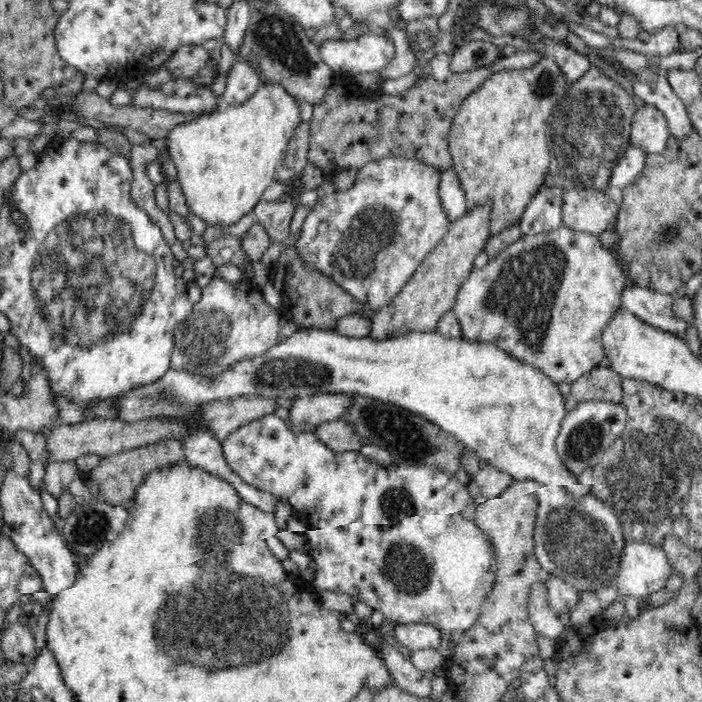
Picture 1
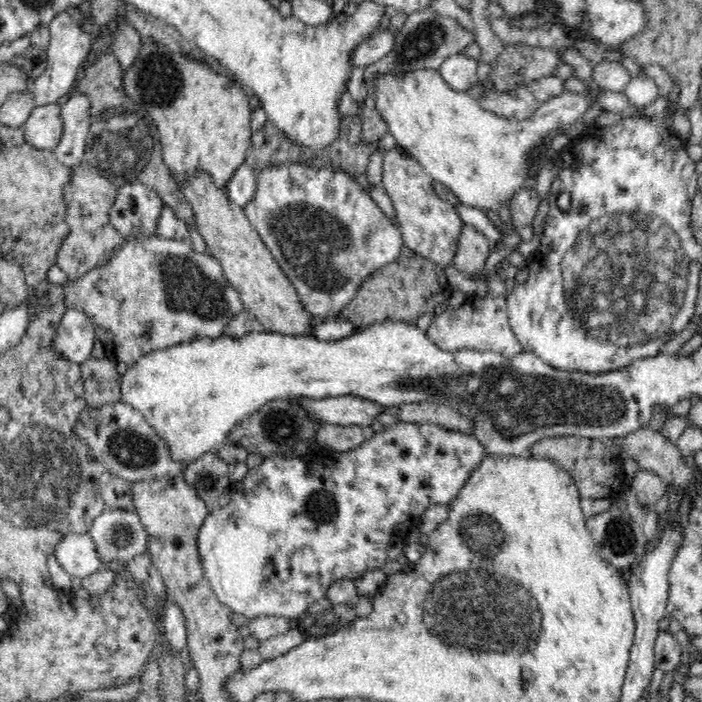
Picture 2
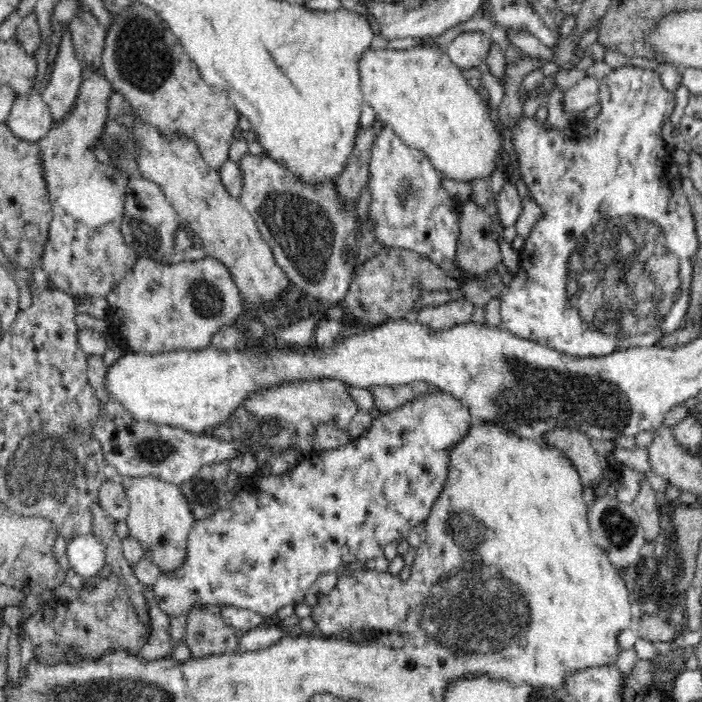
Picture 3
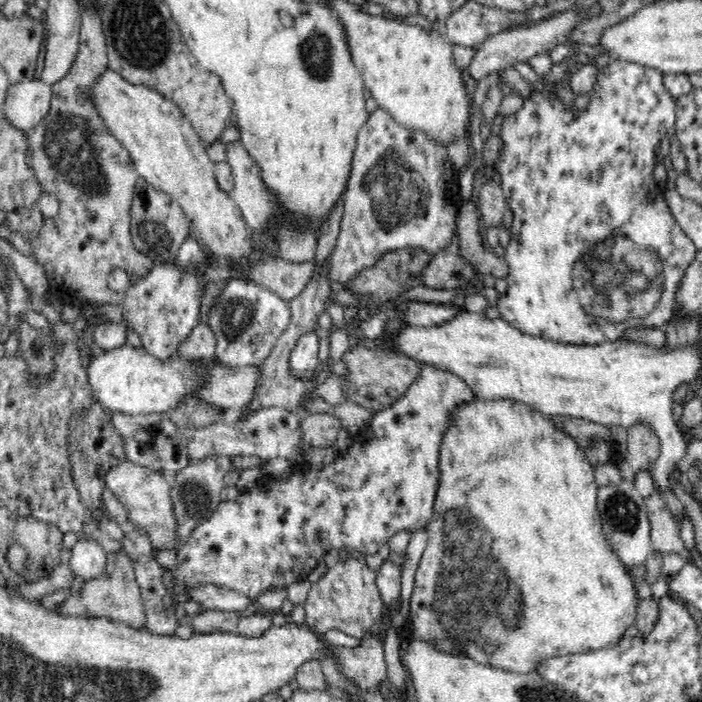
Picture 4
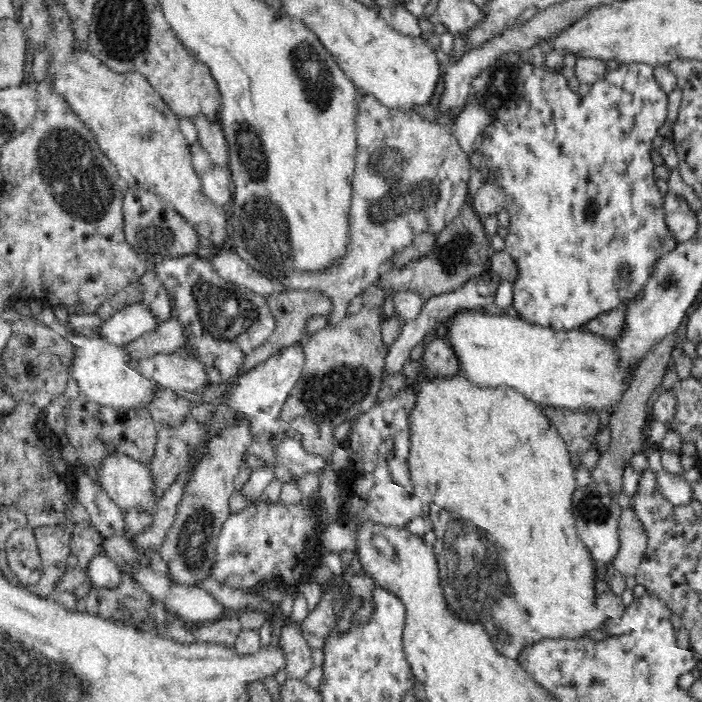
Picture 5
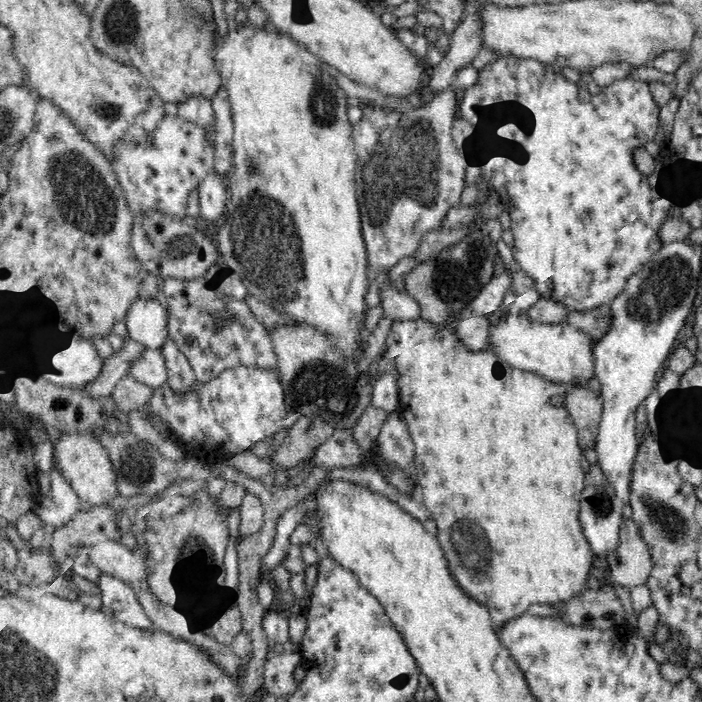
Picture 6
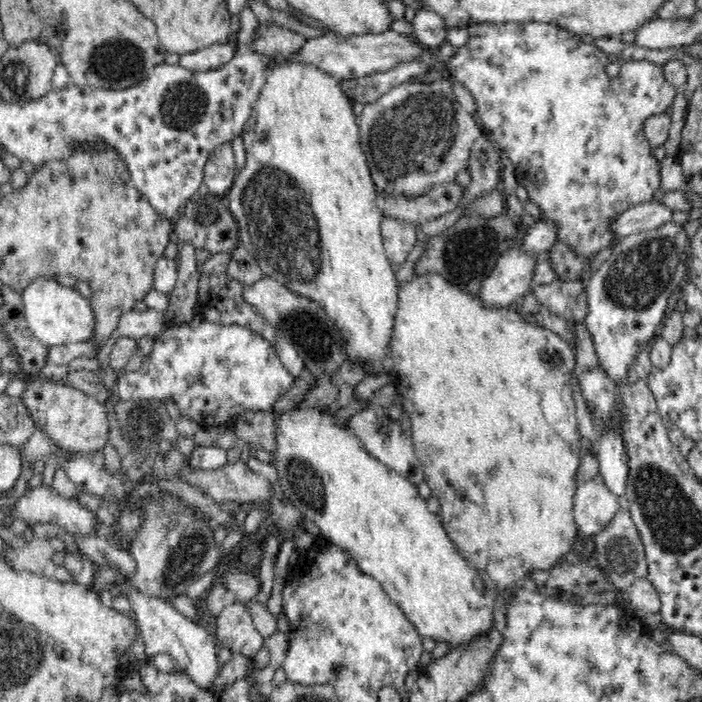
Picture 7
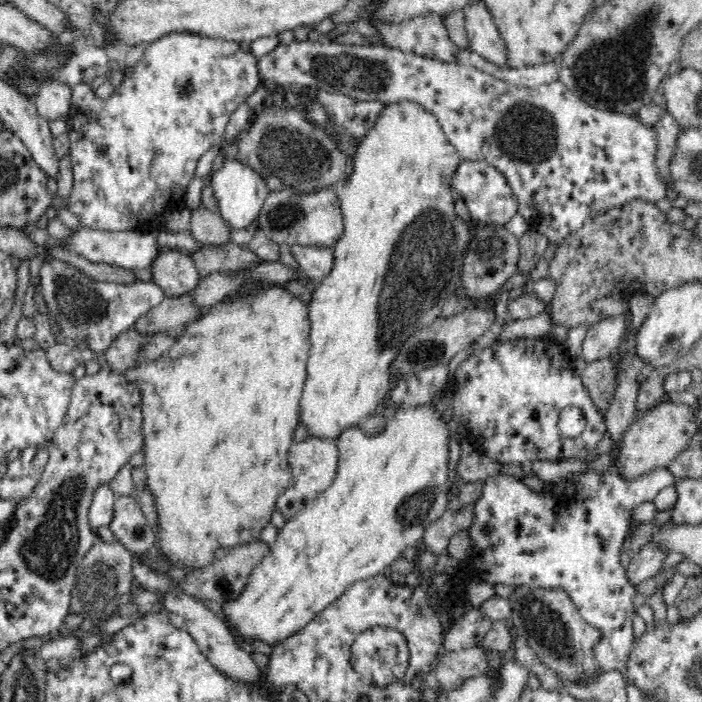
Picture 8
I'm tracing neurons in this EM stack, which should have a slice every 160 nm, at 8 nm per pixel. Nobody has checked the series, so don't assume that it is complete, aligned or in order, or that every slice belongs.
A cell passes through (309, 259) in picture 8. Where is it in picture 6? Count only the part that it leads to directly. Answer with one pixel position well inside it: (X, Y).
(398, 305)

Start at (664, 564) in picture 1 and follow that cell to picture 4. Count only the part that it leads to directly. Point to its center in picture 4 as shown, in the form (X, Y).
(88, 560)

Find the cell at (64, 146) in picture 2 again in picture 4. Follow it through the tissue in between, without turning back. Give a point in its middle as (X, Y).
(63, 17)

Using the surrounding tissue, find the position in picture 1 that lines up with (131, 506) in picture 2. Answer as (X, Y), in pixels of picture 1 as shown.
(563, 509)

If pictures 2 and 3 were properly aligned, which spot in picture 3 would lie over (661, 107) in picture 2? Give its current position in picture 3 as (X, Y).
(646, 111)

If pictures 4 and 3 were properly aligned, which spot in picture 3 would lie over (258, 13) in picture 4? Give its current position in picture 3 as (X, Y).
(255, 17)

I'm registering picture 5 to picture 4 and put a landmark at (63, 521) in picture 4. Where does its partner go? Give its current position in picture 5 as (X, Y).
(75, 526)

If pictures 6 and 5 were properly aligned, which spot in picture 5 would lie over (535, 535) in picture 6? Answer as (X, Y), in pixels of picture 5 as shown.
(521, 535)

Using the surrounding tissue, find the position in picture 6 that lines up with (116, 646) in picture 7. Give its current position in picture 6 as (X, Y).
(116, 670)

